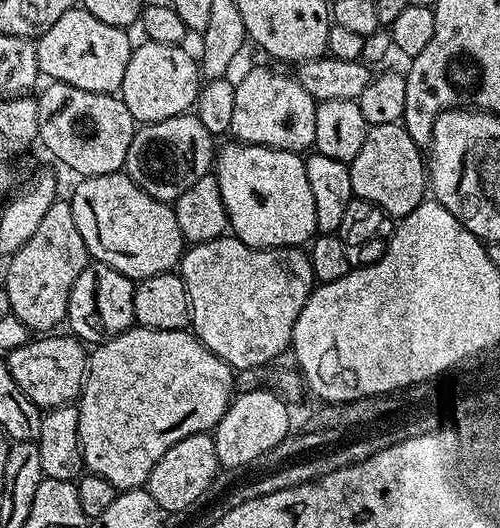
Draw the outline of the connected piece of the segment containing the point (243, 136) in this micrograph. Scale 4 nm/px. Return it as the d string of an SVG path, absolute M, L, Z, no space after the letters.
M255 68L238 77L235 85L230 135L245 144L306 153L315 143L316 103L294 75L286 76L271 68Z

